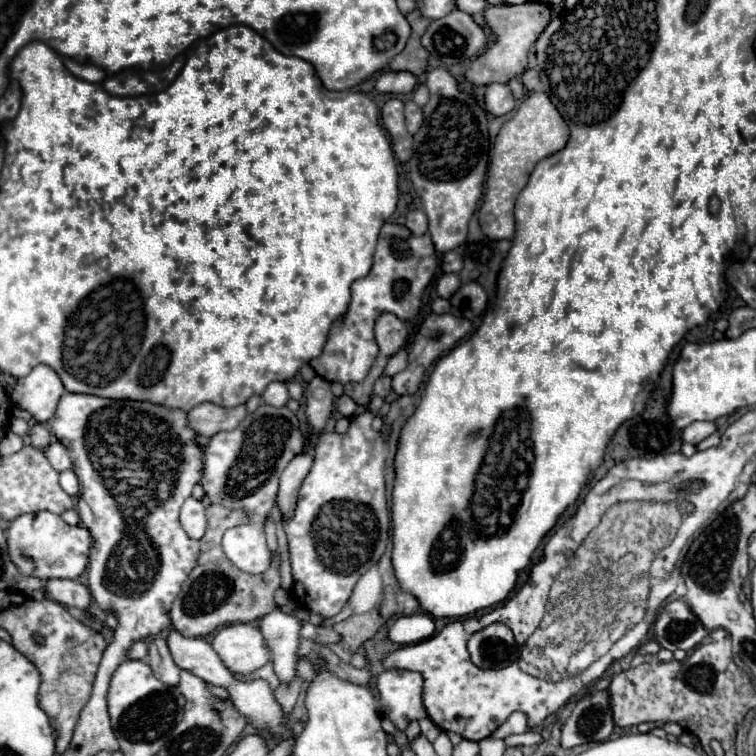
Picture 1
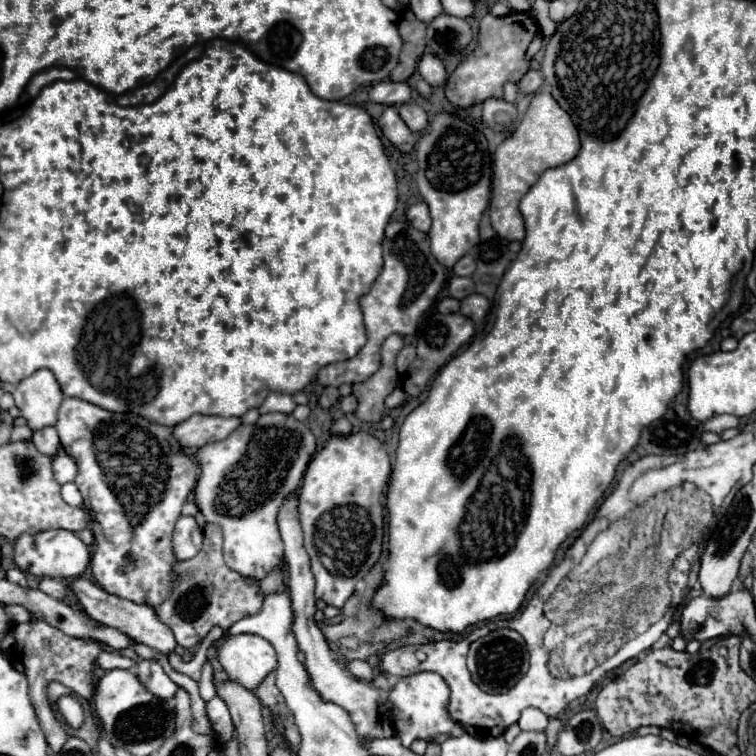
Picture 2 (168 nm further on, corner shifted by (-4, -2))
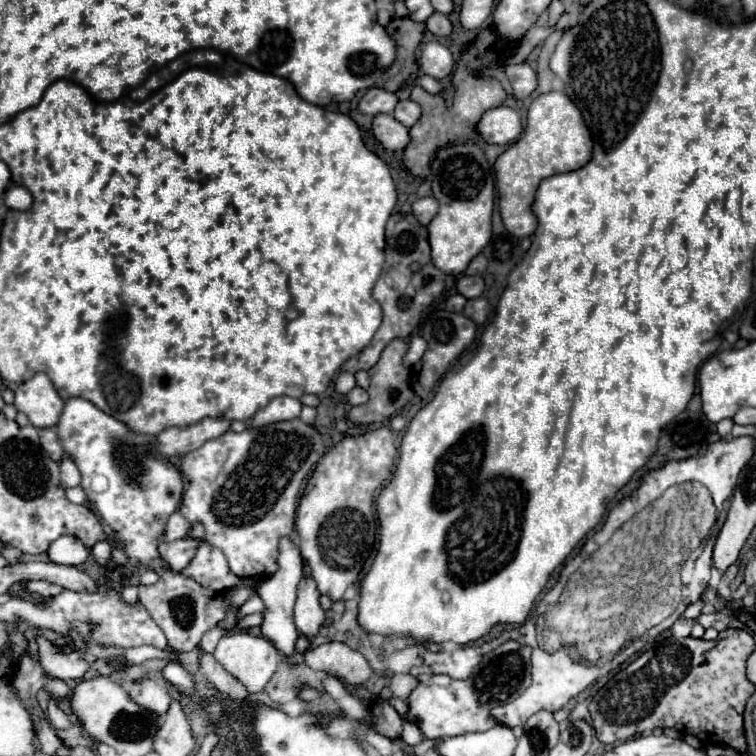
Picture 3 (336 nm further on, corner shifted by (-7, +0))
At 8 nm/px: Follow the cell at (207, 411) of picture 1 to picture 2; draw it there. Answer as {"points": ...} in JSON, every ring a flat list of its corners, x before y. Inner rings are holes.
{"points":[[193,415,187,421,173,427,173,435,183,449,201,447,207,443,223,441,231,431,241,425,239,417,217,417,217,415]]}

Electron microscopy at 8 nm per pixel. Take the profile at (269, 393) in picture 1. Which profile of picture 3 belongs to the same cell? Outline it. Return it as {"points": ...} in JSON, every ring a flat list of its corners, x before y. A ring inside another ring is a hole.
{"points":[[276,397,272,399,264,409,260,409,256,415,254,415,254,425,252,427,262,427,262,425,268,425,268,423,274,423,274,421,288,421,288,419,294,419,300,415,300,409,302,409,302,403,294,397]]}

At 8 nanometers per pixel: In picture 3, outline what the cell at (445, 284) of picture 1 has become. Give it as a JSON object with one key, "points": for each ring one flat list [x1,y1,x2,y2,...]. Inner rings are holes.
{"points":[[460,275,456,279,456,289,458,293,462,293,466,299,474,299,480,297,484,291,484,279,480,275,476,277,468,277,468,275]]}

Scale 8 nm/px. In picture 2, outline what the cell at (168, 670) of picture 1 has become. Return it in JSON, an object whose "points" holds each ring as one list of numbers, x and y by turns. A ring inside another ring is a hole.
{"points":[[139,661,137,665,137,675,143,687,151,691,151,695,159,699,171,699,177,693,177,685,167,677,167,673,161,669,157,661]]}

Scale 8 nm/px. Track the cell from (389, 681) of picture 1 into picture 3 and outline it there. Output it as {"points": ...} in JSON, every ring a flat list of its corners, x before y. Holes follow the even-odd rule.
{"points":[[510,639,484,655,476,667,476,673,466,681,456,681,448,675,432,675,428,681,418,683,410,693,408,713,404,719,416,723,426,739,446,739,494,727,496,721,490,717,490,709,508,701,514,693,520,693,530,685,530,653,530,647]]}

